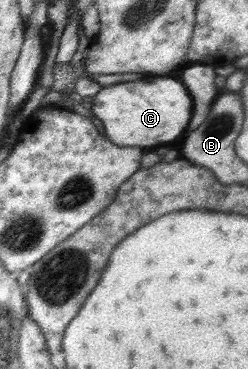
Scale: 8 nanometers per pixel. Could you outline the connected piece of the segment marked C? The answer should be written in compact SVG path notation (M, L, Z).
M154 78L152 82L124 82L102 87L92 97L91 111L102 120L110 142L118 146L160 146L178 138L190 122L192 98L183 82L174 78Z

